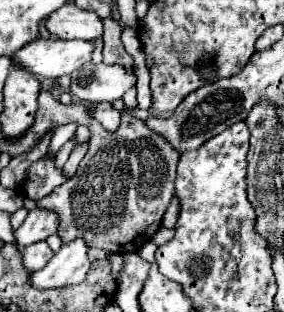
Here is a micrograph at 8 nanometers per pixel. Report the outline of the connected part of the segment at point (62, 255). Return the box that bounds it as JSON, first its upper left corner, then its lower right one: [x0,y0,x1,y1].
[30,239,90,291]

